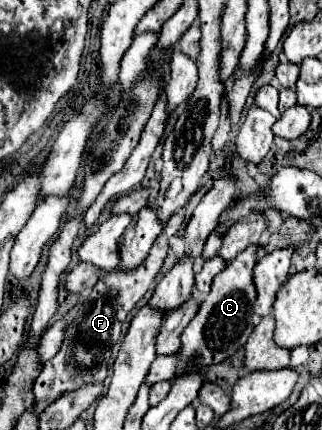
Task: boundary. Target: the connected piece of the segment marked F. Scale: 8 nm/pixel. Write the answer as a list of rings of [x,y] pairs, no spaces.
[[[185,207],[173,213],[173,217],[165,223],[161,235],[155,239],[147,259],[133,271],[123,271],[123,269],[113,269],[105,275],[101,275],[99,283],[93,287],[89,297],[77,307],[73,321],[69,323],[65,331],[65,341],[59,349],[59,353],[49,359],[49,363],[43,365],[39,377],[33,383],[33,393],[37,399],[37,413],[41,413],[53,399],[59,399],[65,391],[73,391],[75,387],[81,387],[81,383],[93,383],[93,381],[105,381],[107,377],[107,361],[111,355],[113,343],[117,343],[121,335],[123,321],[127,319],[129,311],[137,305],[137,301],[147,293],[151,287],[155,275],[159,273],[163,259],[167,255],[167,239],[175,235],[185,219]]]

